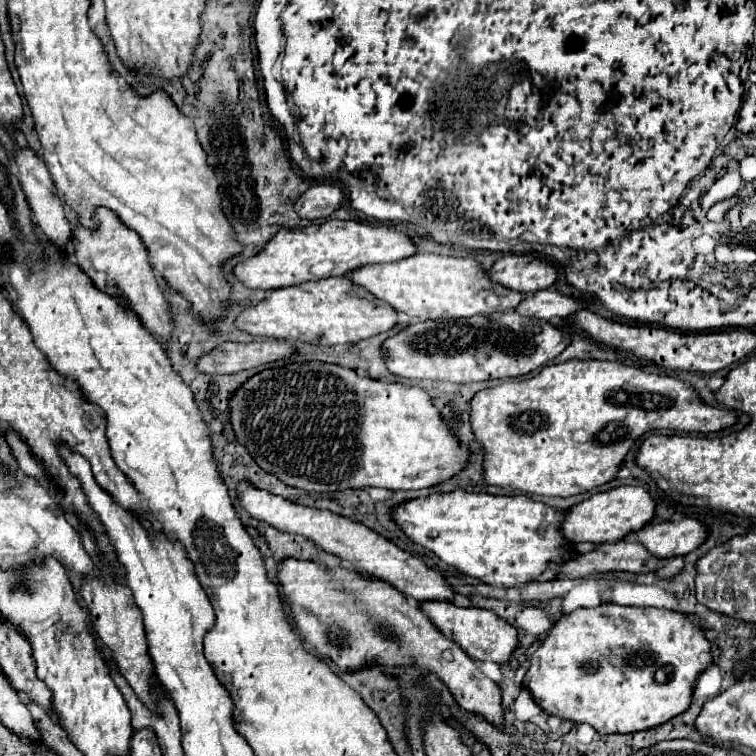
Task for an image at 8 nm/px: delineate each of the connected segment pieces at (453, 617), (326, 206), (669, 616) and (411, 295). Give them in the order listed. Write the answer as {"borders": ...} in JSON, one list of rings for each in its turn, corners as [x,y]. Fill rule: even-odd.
{"borders":[[[[427,600],[421,602],[423,612],[429,616],[429,620],[443,632],[443,636],[451,638],[455,644],[459,644],[471,658],[477,660],[491,660],[497,664],[503,664],[511,658],[511,652],[517,648],[519,634],[515,628],[509,626],[503,618],[495,616],[491,610],[483,608],[459,608],[449,600]]],[[[311,184],[307,192],[303,192],[303,196],[299,196],[295,202],[295,212],[307,220],[327,218],[339,208],[341,200],[343,192],[337,184]]],[[[601,604],[597,608],[577,608],[571,614],[563,614],[547,632],[547,638],[539,642],[539,648],[527,656],[527,662],[529,668],[521,686],[531,692],[535,704],[549,716],[585,722],[599,734],[629,734],[659,726],[681,714],[691,704],[693,684],[713,662],[713,654],[703,632],[681,612]]],[[[417,252],[407,260],[397,260],[391,264],[367,264],[367,268],[357,268],[357,272],[351,272],[347,276],[351,284],[391,304],[391,308],[395,308],[397,312],[405,312],[407,316],[415,316],[419,320],[469,318],[475,314],[487,316],[497,310],[511,310],[521,302],[519,292],[507,290],[499,284],[493,286],[481,264],[471,258],[451,258]]]]}

